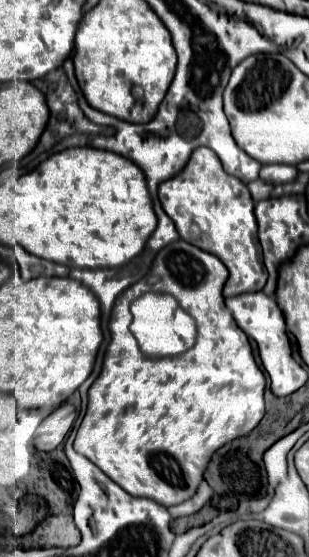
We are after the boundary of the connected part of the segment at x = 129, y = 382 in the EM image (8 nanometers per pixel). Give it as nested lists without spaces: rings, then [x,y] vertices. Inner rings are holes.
[[[177,240],[159,250],[149,274],[117,298],[109,324],[111,342],[105,354],[103,370],[89,388],[87,414],[75,436],[75,450],[97,464],[113,482],[117,482],[131,496],[155,500],[165,508],[189,500],[203,482],[211,456],[221,446],[249,434],[265,414],[265,376],[255,364],[251,344],[239,326],[235,326],[235,320],[231,318],[221,294],[227,276],[229,272],[217,256],[203,252],[185,240]],[[145,292],[171,294],[195,320],[197,338],[193,348],[177,356],[147,356],[139,348],[129,330],[129,306]]]

